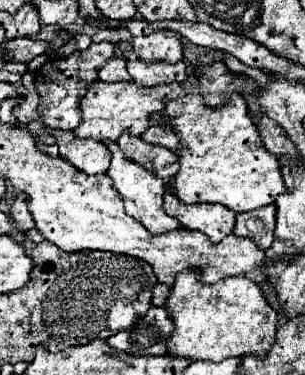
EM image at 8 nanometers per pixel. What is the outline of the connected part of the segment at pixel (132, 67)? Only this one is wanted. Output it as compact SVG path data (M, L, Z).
M141 58L137 60L127 60L127 70L131 74L131 78L135 78L137 82L141 84L147 84L147 86L155 86L159 82L185 82L187 78L187 66L185 62L175 62L175 64L169 64L169 62L145 62Z

